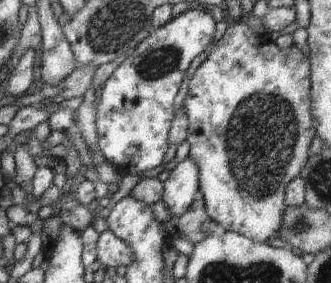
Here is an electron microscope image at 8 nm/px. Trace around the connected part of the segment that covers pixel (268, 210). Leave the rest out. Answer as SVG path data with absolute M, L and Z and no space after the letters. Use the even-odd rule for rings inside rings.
M238 20L238 21L230 21L229 25L224 33L222 35L222 38L217 42L217 44L214 46L214 48L211 50L209 56L206 58L206 60L201 63L201 65L196 69L195 73L193 74L193 77L189 81L189 87L188 91L186 93L186 97L183 102L183 109L186 111L186 117L187 117L187 138L186 141L188 141L188 145L190 145L190 149L188 149L188 158L190 158L198 168L198 189L200 190L200 193L202 193L202 197L205 203L205 210L208 214L208 217L210 219L213 219L218 225L222 225L224 227L225 231L231 231L236 232L239 234L242 234L243 236L246 236L249 240L255 241L256 243L265 244L270 241L270 239L276 239L276 237L279 237L279 233L281 232L281 225L283 220L283 213L286 209L285 204L285 191L286 186L295 178L300 176L300 172L303 170L304 164L306 163L306 160L309 158L308 155L308 149L310 149L310 143L312 143L312 139L314 139L315 136L315 127L311 118L310 108L311 108L311 101L310 101L310 88L311 83L309 80L310 70L309 70L309 61L306 56L302 54L300 51L300 48L298 48L296 45L292 44L289 47L286 48L278 48L278 45L275 44L275 37L270 37L266 35L259 35L257 36L255 32L247 26L246 20Z

